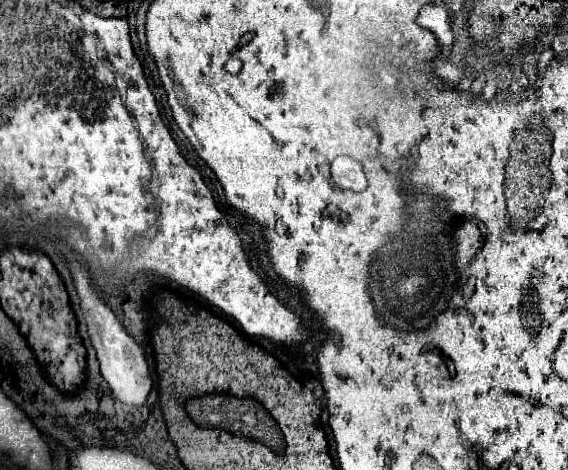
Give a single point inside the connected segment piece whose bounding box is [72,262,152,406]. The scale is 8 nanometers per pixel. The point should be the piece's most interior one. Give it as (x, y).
(122, 362)

